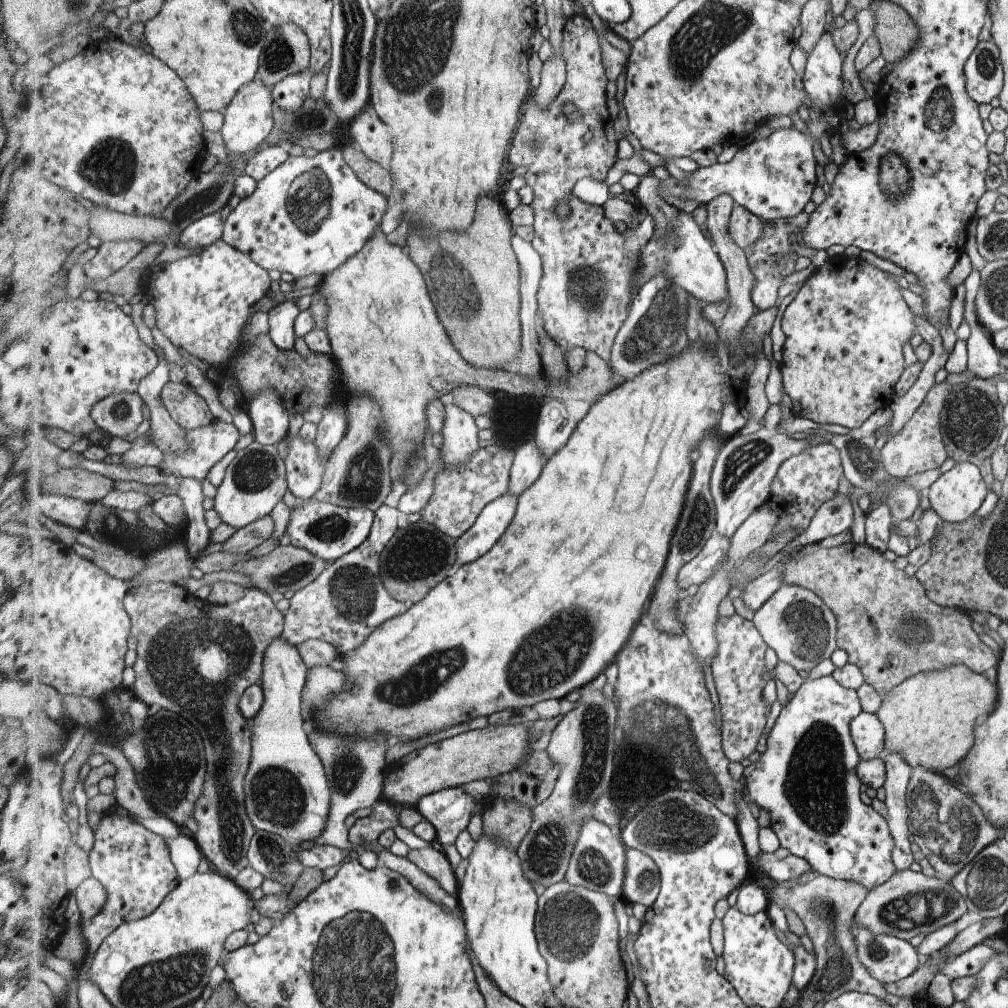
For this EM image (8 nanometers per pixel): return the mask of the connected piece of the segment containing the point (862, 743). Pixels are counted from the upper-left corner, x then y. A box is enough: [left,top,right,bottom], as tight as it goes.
[851,711,884,759]

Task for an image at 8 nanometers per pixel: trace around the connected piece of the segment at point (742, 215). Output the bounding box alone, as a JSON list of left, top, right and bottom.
[730,205,764,249]

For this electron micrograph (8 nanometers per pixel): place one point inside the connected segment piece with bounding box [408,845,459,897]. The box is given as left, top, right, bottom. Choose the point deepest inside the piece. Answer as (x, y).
(433, 861)

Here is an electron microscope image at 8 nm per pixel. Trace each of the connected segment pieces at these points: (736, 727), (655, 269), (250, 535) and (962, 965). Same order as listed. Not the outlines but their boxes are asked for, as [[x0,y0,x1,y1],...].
[[712,617,770,763],[634,174,730,304],[221,515,275,556],[939,943,993,981]]

